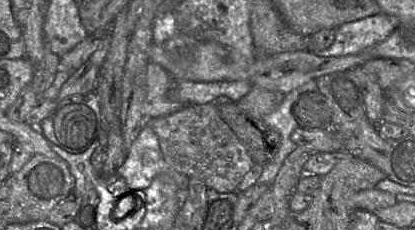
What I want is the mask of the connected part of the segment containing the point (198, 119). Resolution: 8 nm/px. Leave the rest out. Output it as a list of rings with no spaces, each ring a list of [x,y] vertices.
[[[214,103],[187,105],[170,115],[152,118],[147,124],[158,137],[160,149],[165,161],[176,171],[190,177],[195,177],[219,193],[237,192],[238,185],[254,165],[246,148],[233,130],[220,117]]]

